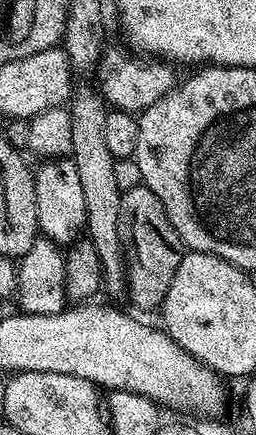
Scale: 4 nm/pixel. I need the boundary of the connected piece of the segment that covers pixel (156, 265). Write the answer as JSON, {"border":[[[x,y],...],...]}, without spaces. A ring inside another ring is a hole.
{"border":[[[140,184],[133,187],[132,190],[123,191],[122,194],[119,239],[125,269],[127,265],[127,293],[137,308],[158,310],[173,283],[173,275],[177,271],[179,261],[183,258],[184,250],[181,248],[177,231],[171,226],[165,215],[165,207],[161,203],[161,199],[157,199],[157,195],[153,195],[153,191],[149,191],[146,185]]]}

